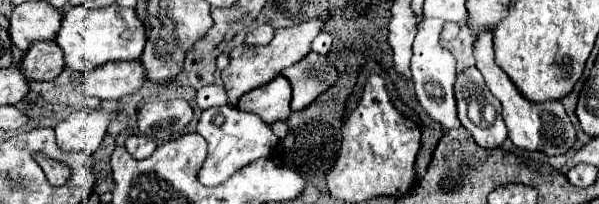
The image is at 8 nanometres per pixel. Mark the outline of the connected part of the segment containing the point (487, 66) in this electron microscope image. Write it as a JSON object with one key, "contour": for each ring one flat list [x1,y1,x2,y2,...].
{"contour":[[484,31,474,39,474,57,476,57,476,67,486,79,486,85,490,93,502,103,502,117,508,127,508,139,526,151,542,151,546,155,562,155,568,151,574,141,576,141,576,131,562,107,560,101,544,101,544,103,534,103,528,101,516,85,510,81,510,77,496,65,494,61,494,47,492,47,492,31]]}

